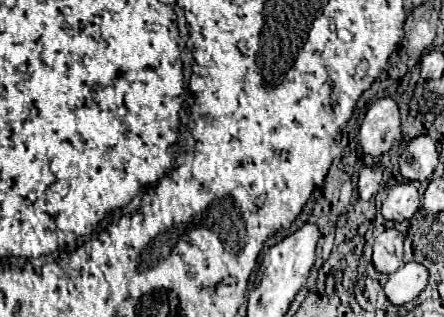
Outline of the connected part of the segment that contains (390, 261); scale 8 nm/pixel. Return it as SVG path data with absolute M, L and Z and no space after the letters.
M387 228L377 236L373 244L373 266L379 272L391 274L403 266L403 240L405 236L395 228Z

